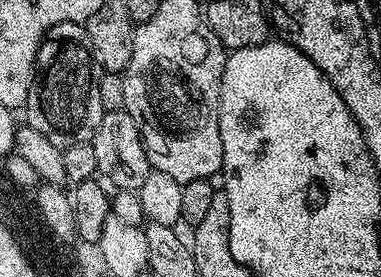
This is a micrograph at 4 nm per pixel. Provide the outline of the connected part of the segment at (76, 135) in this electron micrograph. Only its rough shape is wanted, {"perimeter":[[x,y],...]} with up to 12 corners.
{"perimeter":[[53,25],[35,58],[26,122],[62,149],[103,113],[93,41]]}

